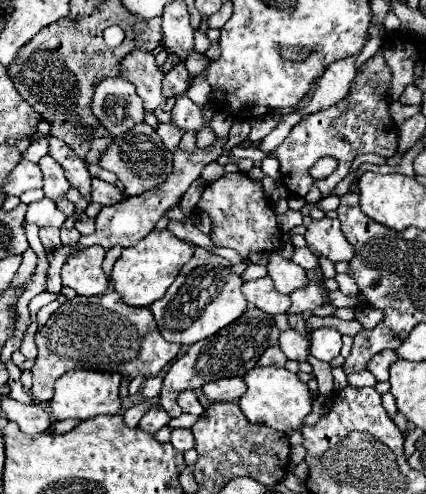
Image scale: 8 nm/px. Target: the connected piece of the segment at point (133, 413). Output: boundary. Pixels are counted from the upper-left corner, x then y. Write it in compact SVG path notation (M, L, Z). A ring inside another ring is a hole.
M142 401L142 403L134 405L134 407L130 407L130 409L124 413L124 423L126 423L126 425L134 425L134 427L136 427L136 425L140 423L142 415L151 408L161 409L161 405L157 405L156 403L152 403L150 401Z

